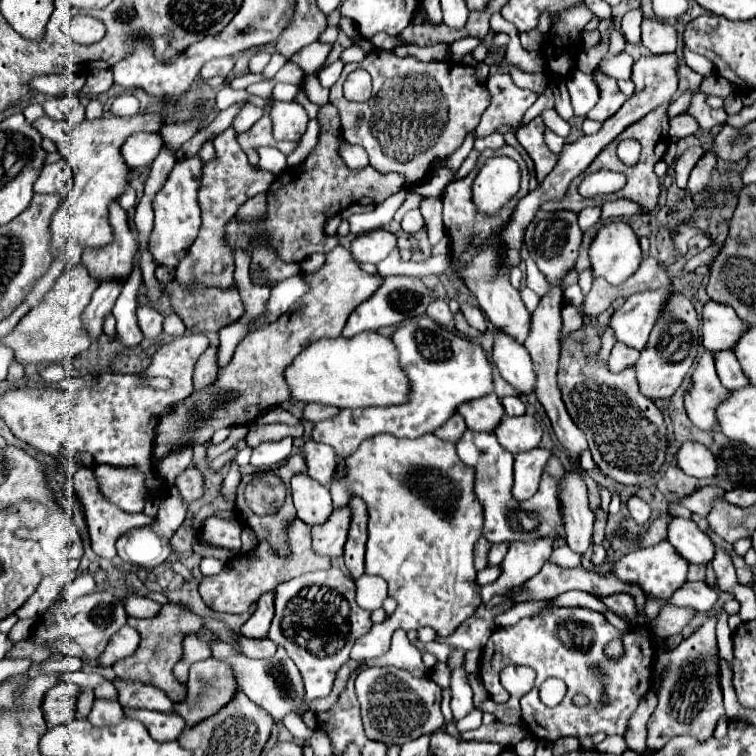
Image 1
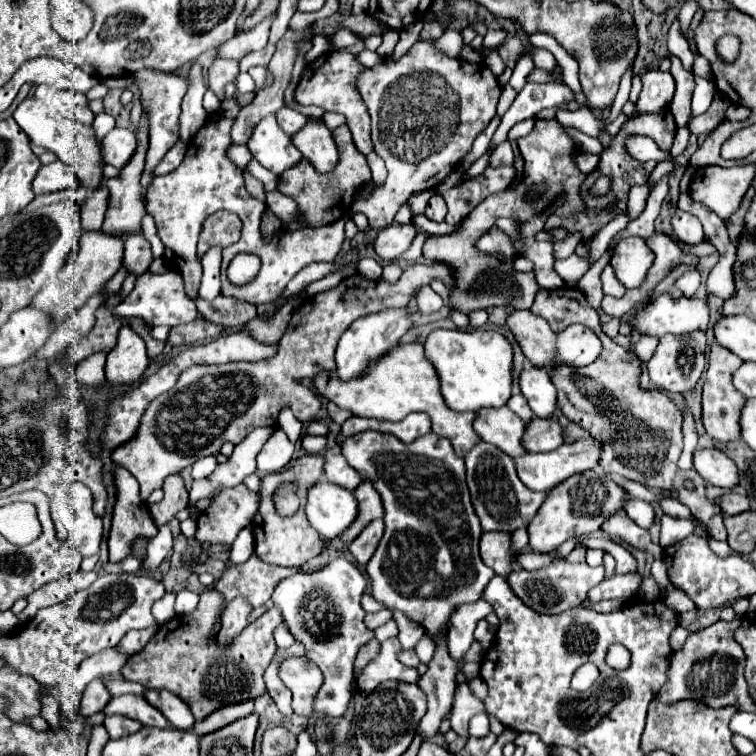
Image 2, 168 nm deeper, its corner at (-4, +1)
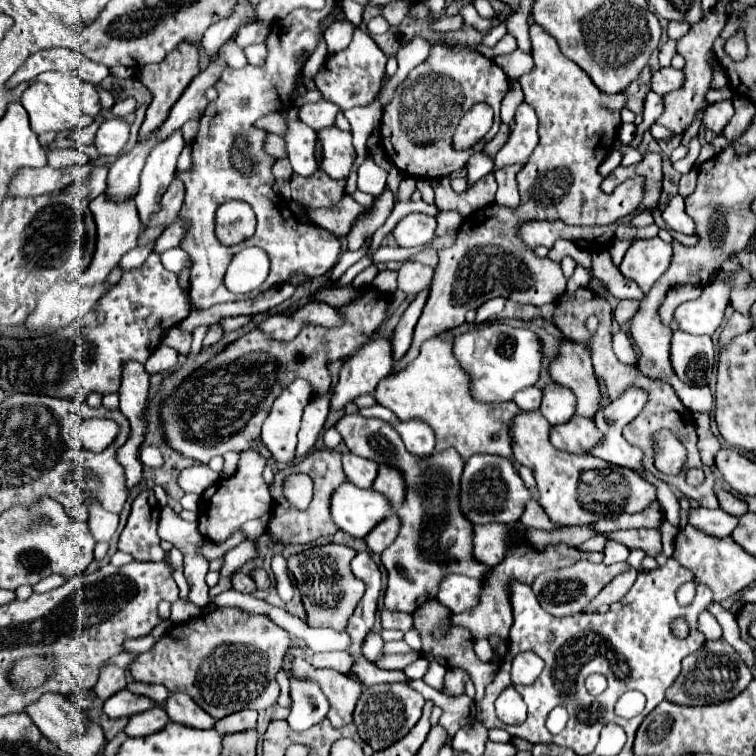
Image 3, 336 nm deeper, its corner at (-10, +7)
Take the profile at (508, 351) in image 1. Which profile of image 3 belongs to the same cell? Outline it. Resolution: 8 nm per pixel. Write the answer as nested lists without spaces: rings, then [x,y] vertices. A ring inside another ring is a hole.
[[[550,381],[542,389],[540,413],[546,417],[550,425],[562,425],[574,415],[574,403],[576,403],[576,397],[568,387],[562,387]]]

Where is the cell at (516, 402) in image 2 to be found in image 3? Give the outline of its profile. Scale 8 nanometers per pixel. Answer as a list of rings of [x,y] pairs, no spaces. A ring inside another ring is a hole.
[[[526,387],[526,389],[518,391],[512,401],[514,401],[522,411],[538,411],[538,407],[540,407],[540,397],[542,397],[542,391],[540,391],[538,387]]]

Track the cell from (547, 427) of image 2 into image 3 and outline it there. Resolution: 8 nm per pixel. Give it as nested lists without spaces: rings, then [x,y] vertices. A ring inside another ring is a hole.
[[[574,415],[568,423],[552,427],[550,431],[550,441],[556,449],[576,455],[594,447],[594,443],[598,443],[600,437],[602,433],[594,427],[594,421],[578,415]]]

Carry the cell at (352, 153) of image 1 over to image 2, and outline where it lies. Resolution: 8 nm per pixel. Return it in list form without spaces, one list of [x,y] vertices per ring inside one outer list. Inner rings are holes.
[[[344,49],[340,51],[330,51],[324,53],[322,57],[318,57],[316,61],[308,63],[302,79],[296,87],[296,101],[300,105],[318,105],[324,107],[326,111],[334,111],[334,113],[342,113],[348,119],[348,127],[352,131],[352,139],[356,143],[356,147],[364,153],[370,155],[372,153],[372,141],[370,141],[370,115],[368,115],[368,107],[364,105],[360,93],[358,93],[358,77],[366,71],[366,67],[358,61],[358,57],[354,53],[348,53]]]

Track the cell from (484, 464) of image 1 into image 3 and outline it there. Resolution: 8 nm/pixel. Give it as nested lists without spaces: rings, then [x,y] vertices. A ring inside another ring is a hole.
[[[480,453],[480,455],[472,455],[466,461],[466,467],[462,473],[462,491],[460,491],[462,513],[470,517],[470,521],[474,521],[476,525],[482,525],[482,523],[514,525],[522,517],[526,503],[532,497],[536,497],[536,493],[524,485],[518,471],[512,467],[510,459]]]

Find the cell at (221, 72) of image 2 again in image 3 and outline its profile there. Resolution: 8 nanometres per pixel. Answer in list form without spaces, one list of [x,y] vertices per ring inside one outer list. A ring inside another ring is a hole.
[[[250,23],[246,25],[238,37],[236,37],[236,43],[240,49],[246,49],[248,45],[254,45],[254,43],[264,43],[264,39],[268,37],[270,33],[270,23]]]

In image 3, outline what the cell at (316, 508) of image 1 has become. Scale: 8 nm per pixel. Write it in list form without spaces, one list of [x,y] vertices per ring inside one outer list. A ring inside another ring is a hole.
[[[342,483],[330,499],[330,515],[336,527],[360,539],[390,513],[392,509],[384,495],[354,487],[352,483]]]

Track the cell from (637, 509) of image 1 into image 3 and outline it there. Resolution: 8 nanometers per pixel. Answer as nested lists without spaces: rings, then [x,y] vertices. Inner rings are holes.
[[[692,507],[688,511],[688,525],[702,529],[704,533],[714,535],[714,537],[728,537],[738,525],[738,517],[726,515],[722,509]]]

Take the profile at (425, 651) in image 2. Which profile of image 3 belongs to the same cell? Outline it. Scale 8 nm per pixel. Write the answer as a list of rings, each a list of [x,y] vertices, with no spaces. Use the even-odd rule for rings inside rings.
[[[430,661],[430,667],[428,667],[426,675],[424,675],[424,681],[440,691],[442,689],[442,681],[444,681],[444,673],[446,673],[444,665],[440,665],[438,661]]]

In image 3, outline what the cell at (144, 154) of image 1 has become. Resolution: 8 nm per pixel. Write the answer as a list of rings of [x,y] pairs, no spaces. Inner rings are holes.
[[[110,119],[104,121],[98,129],[94,145],[100,151],[100,155],[120,155],[124,145],[128,143],[128,135],[130,125],[124,119]]]

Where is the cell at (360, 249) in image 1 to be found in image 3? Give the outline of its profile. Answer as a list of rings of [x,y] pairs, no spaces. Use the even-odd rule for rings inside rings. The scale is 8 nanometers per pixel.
[[[410,213],[398,221],[392,235],[400,247],[418,247],[434,237],[434,229],[436,229],[434,217],[424,213]]]

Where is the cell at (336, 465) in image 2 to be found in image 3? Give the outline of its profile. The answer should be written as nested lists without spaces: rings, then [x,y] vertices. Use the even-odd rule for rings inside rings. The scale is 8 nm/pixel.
[[[354,453],[342,455],[342,467],[344,467],[346,479],[362,489],[370,489],[376,479],[376,473],[378,473],[378,465],[374,461],[362,459]]]

